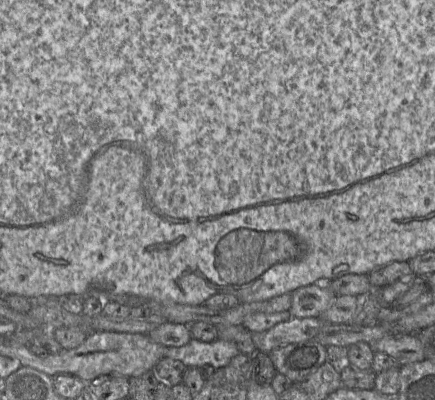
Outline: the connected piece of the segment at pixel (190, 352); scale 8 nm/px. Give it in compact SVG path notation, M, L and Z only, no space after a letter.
M192 338L181 347L166 347L164 357L181 361L188 368L210 365L215 369L229 365L232 358L240 354L235 342L216 339L202 342Z

